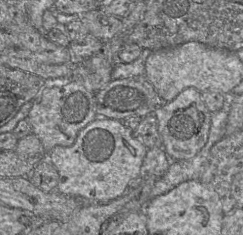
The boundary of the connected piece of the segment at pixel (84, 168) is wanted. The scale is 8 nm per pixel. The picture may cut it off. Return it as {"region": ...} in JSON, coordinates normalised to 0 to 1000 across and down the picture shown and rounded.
{"region":[[[395,498],[329,553],[296,621],[230,621],[202,651],[202,685],[243,740],[230,817],[358,860],[444,868],[502,834],[535,774],[576,749],[609,638],[494,515]]]}

